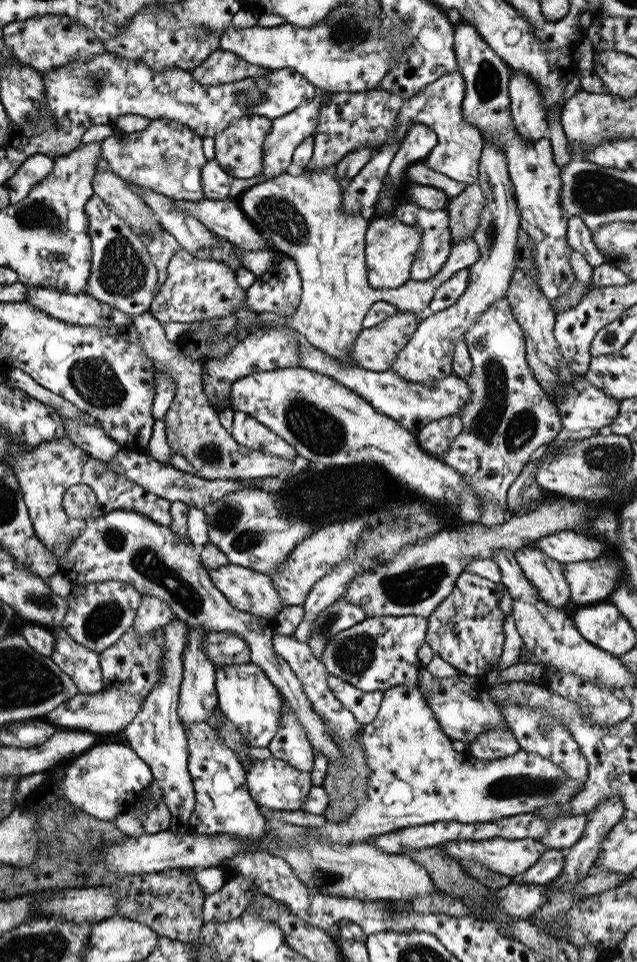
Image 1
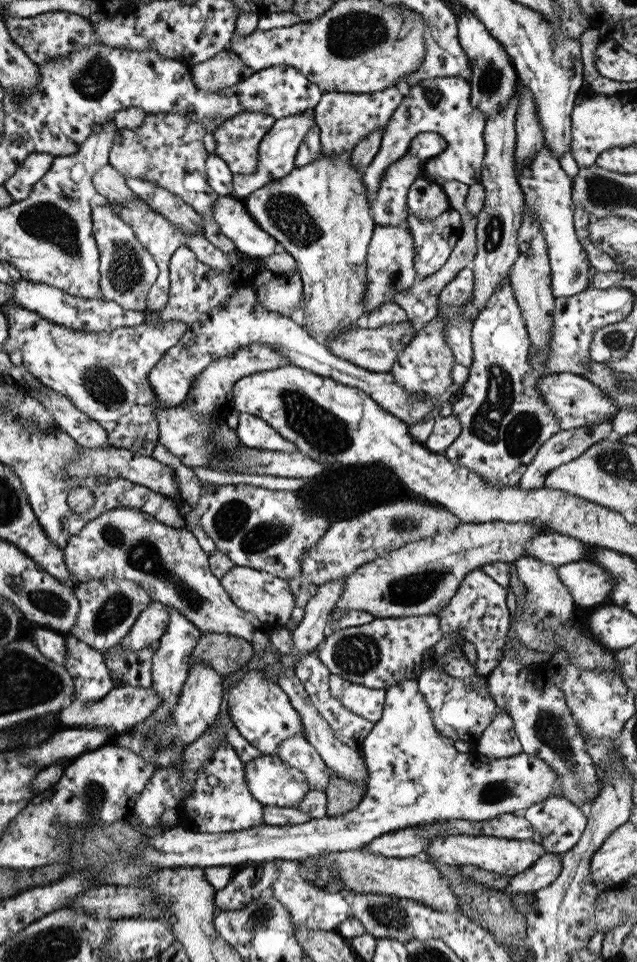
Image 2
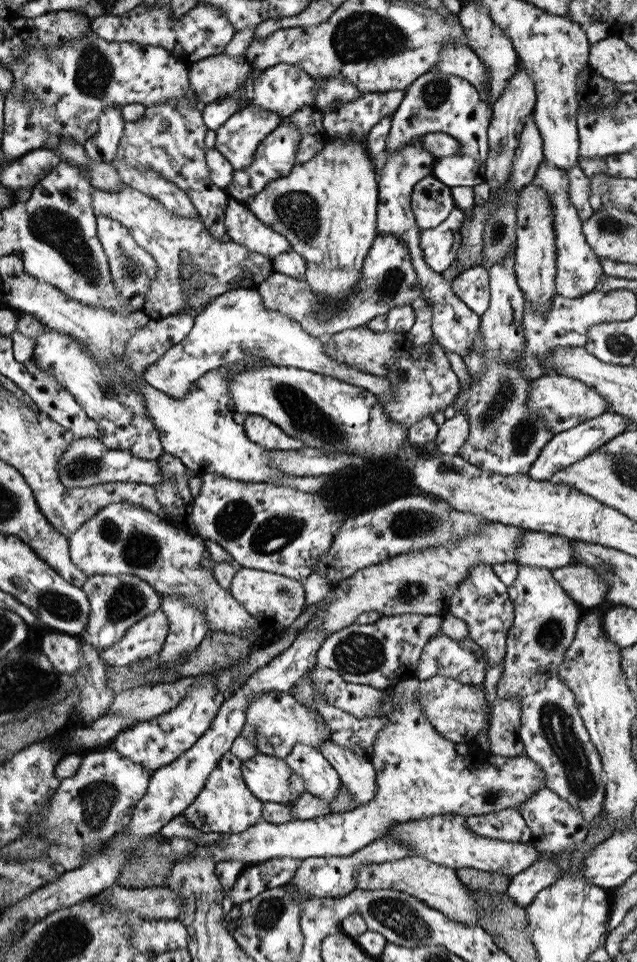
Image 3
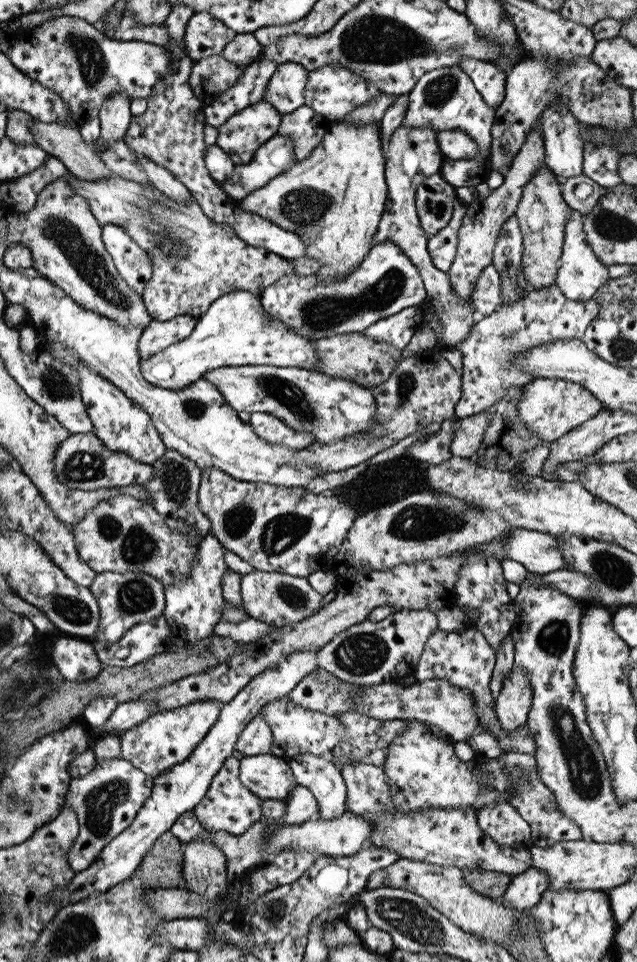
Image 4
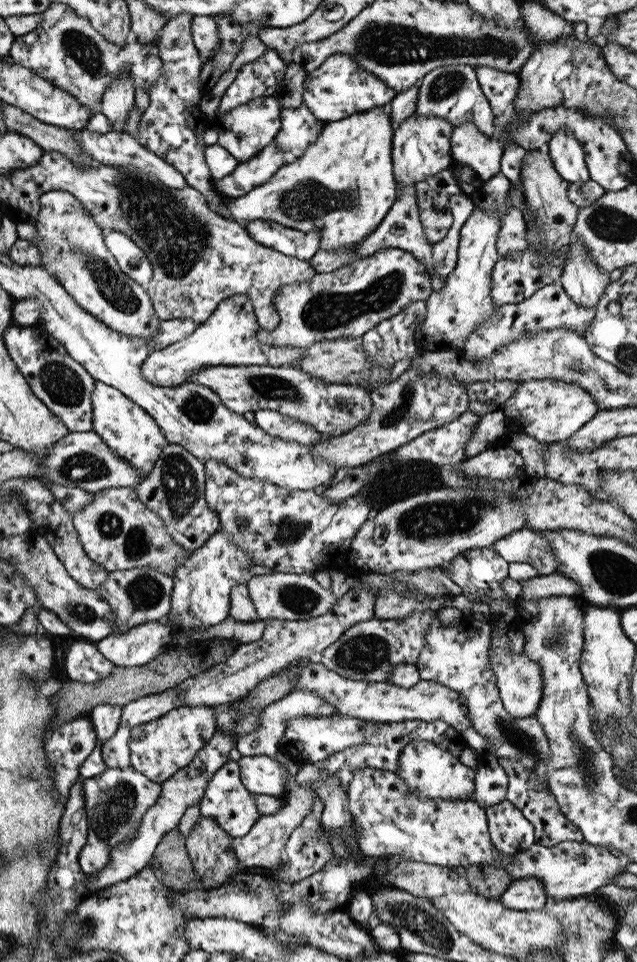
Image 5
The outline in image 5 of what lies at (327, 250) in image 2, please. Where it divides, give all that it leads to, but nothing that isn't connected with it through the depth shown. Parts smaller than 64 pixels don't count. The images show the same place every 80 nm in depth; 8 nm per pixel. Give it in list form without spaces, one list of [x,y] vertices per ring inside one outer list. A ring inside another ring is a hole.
[[[372,107],[358,111],[338,121],[325,123],[321,132],[299,158],[284,164],[263,184],[237,198],[225,198],[229,219],[247,222],[259,219],[277,222],[281,226],[299,231],[318,230],[320,234],[318,250],[342,250],[352,248],[369,236],[381,219],[392,207],[396,184],[393,180],[391,160],[392,126],[388,107]]]

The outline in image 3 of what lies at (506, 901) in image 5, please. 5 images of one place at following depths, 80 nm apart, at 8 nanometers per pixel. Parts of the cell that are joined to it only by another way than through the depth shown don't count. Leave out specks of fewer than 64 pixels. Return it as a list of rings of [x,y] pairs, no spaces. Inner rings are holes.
[[[536,859],[529,868],[510,877],[505,894],[516,905],[526,907],[533,901],[539,890],[551,886],[558,876],[560,876],[560,870],[555,861]]]

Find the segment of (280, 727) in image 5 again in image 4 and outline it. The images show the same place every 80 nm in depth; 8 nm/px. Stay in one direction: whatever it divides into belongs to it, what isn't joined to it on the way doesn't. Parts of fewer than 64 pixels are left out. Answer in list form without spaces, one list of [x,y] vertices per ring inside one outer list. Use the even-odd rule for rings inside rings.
[[[317,668],[295,684],[291,692],[287,694],[287,698],[292,705],[332,716],[332,714],[352,710],[352,694],[354,694],[354,685],[343,683],[330,672]],[[259,714],[255,715],[239,733],[234,750],[243,757],[270,754],[271,729]]]

